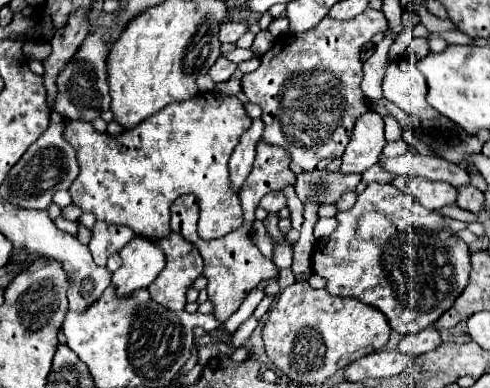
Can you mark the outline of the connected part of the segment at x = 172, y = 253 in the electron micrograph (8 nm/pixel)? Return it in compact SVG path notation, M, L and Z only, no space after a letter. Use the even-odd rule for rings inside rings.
M179 233L159 239L157 245L165 251L167 265L153 281L153 287L149 287L149 293L159 305L171 311L183 311L189 285L203 273L203 257L197 247L185 241Z

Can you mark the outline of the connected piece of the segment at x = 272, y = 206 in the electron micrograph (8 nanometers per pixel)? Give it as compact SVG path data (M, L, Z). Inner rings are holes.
M271 191L261 199L261 207L267 213L279 213L283 207L287 207L287 197L281 191Z

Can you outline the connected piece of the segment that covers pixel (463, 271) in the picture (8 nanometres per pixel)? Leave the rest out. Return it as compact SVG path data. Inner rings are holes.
M369 183L367 189L357 197L357 203L351 209L337 213L337 221L339 221L339 225L331 235L315 241L313 271L327 279L325 289L331 295L355 297L355 299L379 309L389 319L391 329L401 335L409 335L409 333L427 329L433 321L437 321L453 305L453 301L463 293L463 289L469 283L471 255L469 255L467 243L463 243L445 225L445 219L439 211L429 211L429 209L421 207L411 195L397 191L391 183ZM367 209L383 209L393 219L393 223L389 219L389 223L381 223L381 225L375 223L375 227L381 227L383 232L391 224L389 231L385 231L383 235L379 235L375 239L373 237L365 239L365 235L357 229L357 225L361 223L361 215Z

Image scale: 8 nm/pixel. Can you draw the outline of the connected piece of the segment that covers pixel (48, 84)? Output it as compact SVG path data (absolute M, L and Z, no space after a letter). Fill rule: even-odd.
M77 11L77 15L71 15L69 23L59 29L51 41L51 55L43 61L45 65L45 75L43 75L43 83L47 89L47 103L53 107L53 99L57 97L57 85L55 79L61 71L61 67L65 67L65 63L69 63L69 59L77 53L77 47L81 47L81 43L85 41L89 31L89 13L87 11Z

